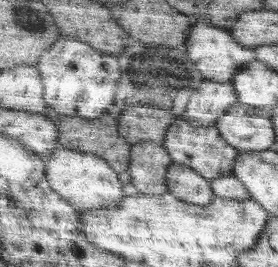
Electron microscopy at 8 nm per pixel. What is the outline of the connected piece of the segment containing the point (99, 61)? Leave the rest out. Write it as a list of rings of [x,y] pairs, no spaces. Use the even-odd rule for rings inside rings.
[[[63,34],[41,56],[41,62],[36,64],[36,68],[39,68],[43,78],[47,106],[56,108],[63,114],[81,118],[103,118],[105,114],[109,114],[109,108],[117,103],[123,76],[121,60],[118,55],[107,54],[87,41]]]

